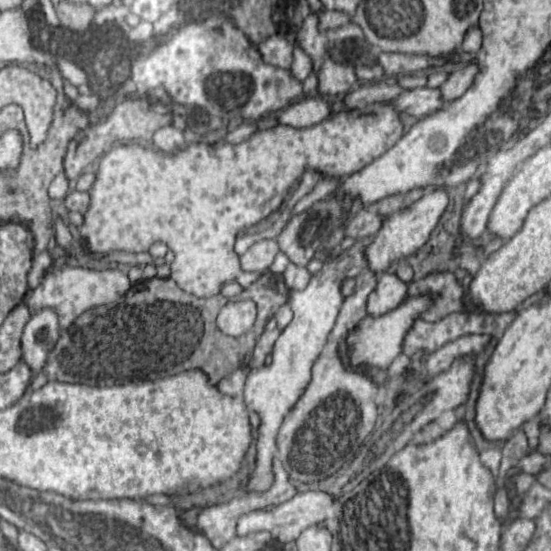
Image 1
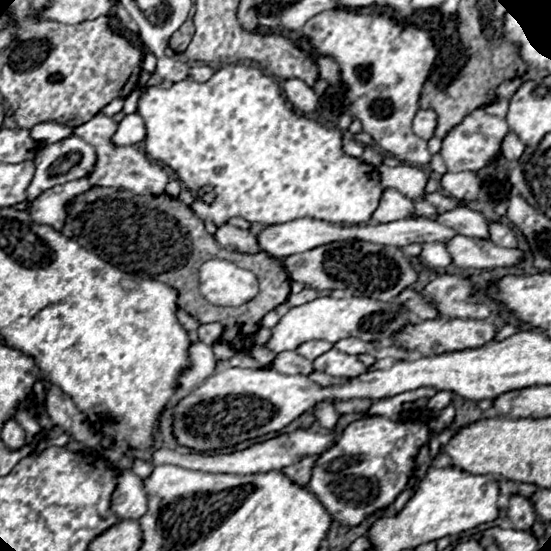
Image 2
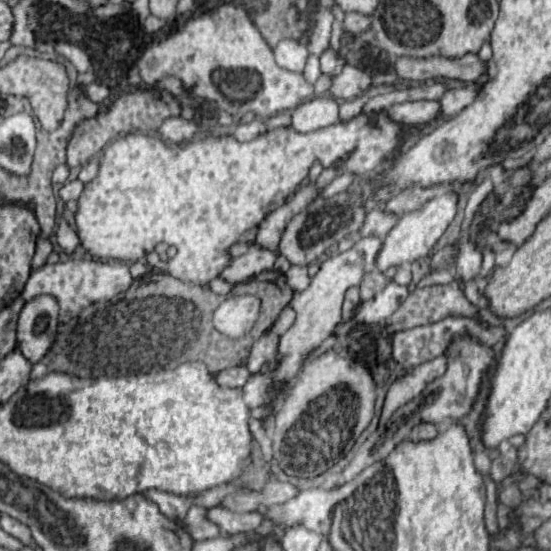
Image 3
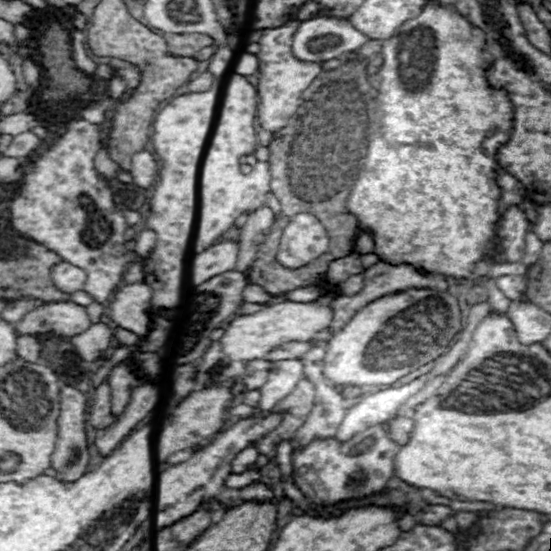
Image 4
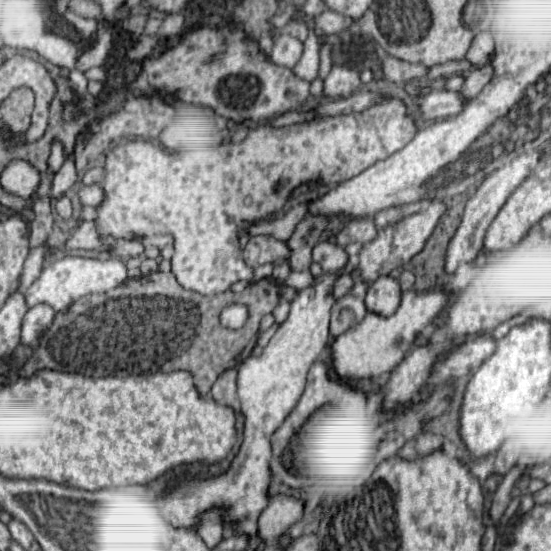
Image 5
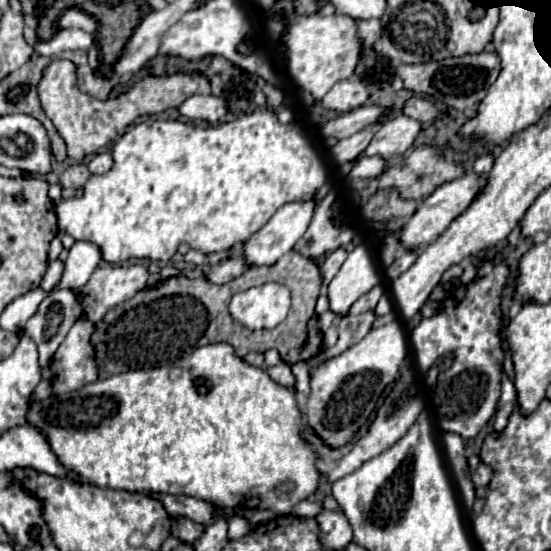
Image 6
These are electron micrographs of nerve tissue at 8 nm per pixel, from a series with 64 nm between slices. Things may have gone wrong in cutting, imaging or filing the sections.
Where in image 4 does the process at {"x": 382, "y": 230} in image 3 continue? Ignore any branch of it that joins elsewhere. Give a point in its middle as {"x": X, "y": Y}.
{"x": 182, "y": 381}

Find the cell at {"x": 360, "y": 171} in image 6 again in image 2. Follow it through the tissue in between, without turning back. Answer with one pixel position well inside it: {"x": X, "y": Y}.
{"x": 434, "y": 254}

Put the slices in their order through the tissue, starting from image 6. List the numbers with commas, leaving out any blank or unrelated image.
6, 2, 4, 3, 1, 5

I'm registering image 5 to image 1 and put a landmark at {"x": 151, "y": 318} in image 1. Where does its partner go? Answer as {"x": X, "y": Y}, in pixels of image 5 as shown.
{"x": 149, "y": 312}

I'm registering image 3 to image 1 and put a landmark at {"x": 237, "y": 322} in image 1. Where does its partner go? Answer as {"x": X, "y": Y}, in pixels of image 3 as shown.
{"x": 235, "y": 320}

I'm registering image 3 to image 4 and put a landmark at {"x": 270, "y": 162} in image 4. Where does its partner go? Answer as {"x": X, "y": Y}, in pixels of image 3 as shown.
{"x": 164, "y": 279}

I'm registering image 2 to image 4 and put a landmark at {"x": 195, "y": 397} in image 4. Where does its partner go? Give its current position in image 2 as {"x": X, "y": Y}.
{"x": 406, "y": 322}

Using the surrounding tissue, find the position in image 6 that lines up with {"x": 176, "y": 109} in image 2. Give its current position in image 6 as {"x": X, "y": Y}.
{"x": 104, "y": 207}

